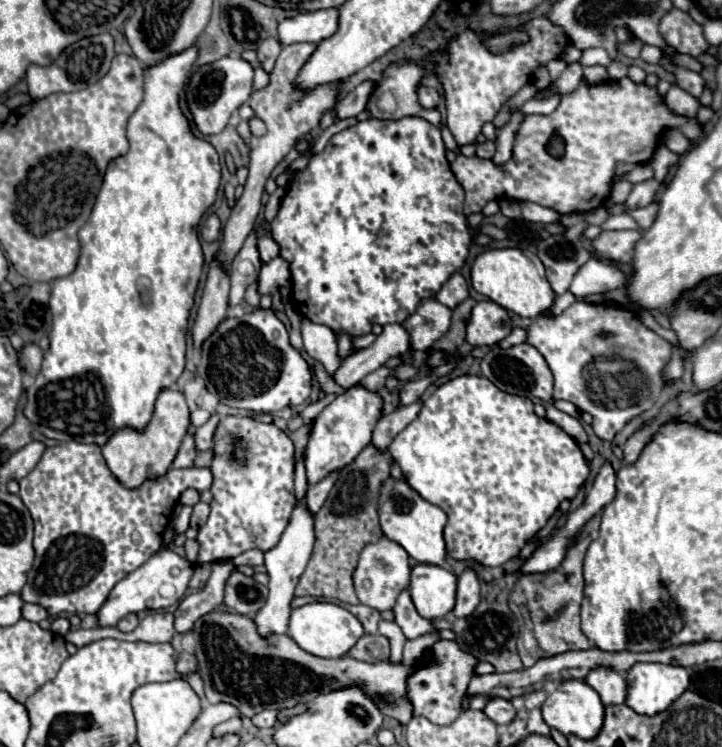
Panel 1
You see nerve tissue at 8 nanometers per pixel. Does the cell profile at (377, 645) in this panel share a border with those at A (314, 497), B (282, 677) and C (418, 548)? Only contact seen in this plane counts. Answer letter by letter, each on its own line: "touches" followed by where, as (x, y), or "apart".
A: apart
B: touches (366, 661)
C: apart

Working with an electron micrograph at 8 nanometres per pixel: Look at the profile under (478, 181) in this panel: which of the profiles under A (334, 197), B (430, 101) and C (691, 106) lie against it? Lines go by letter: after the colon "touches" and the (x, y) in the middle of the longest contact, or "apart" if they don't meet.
A: touches (461, 187)
B: apart
C: touches (675, 111)

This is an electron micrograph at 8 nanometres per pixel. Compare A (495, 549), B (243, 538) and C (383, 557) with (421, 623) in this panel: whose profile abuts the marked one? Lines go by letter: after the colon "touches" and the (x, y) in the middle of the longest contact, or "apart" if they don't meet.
A: apart
B: apart
C: touches (397, 597)

